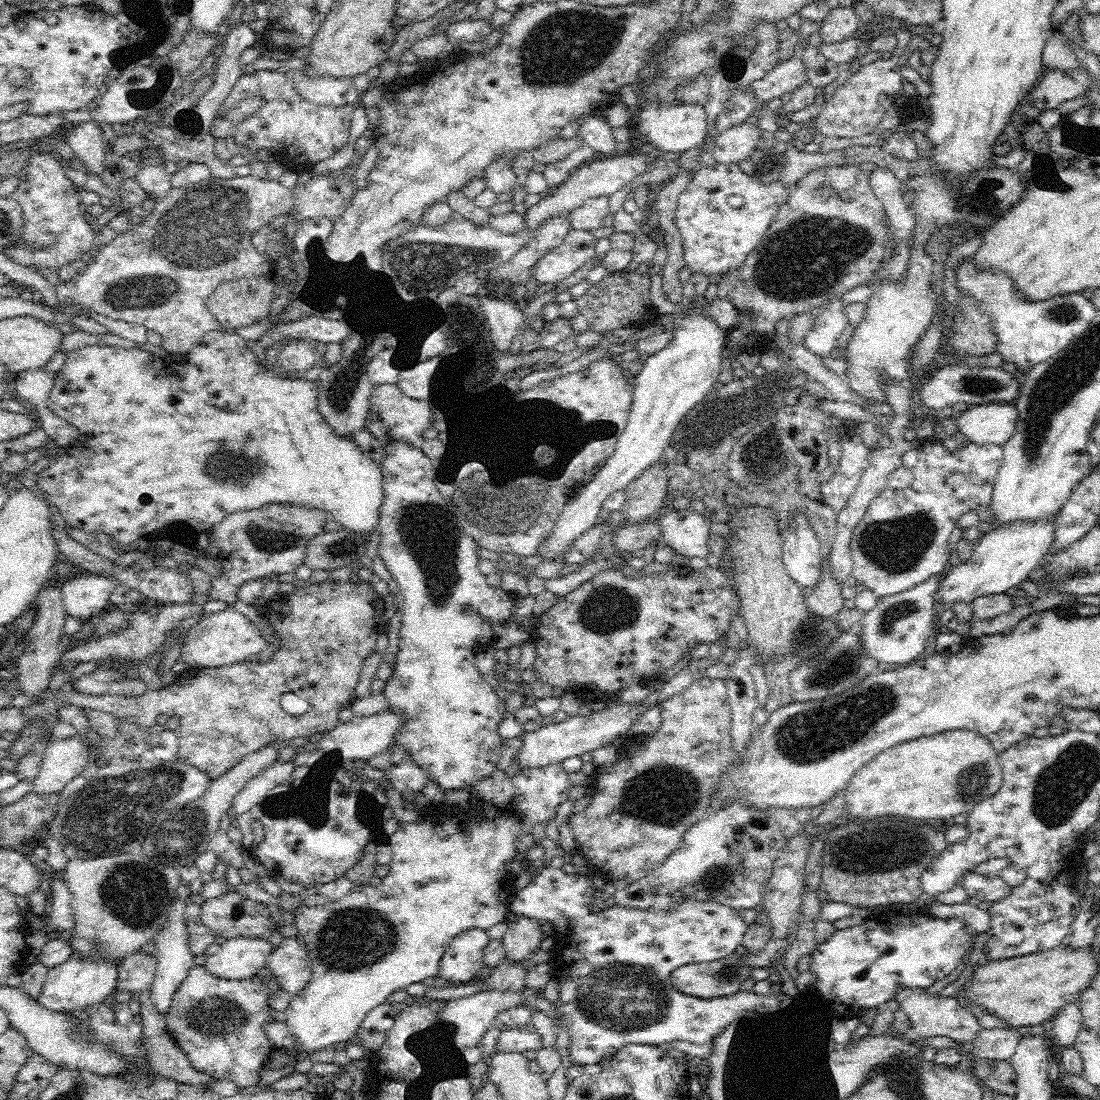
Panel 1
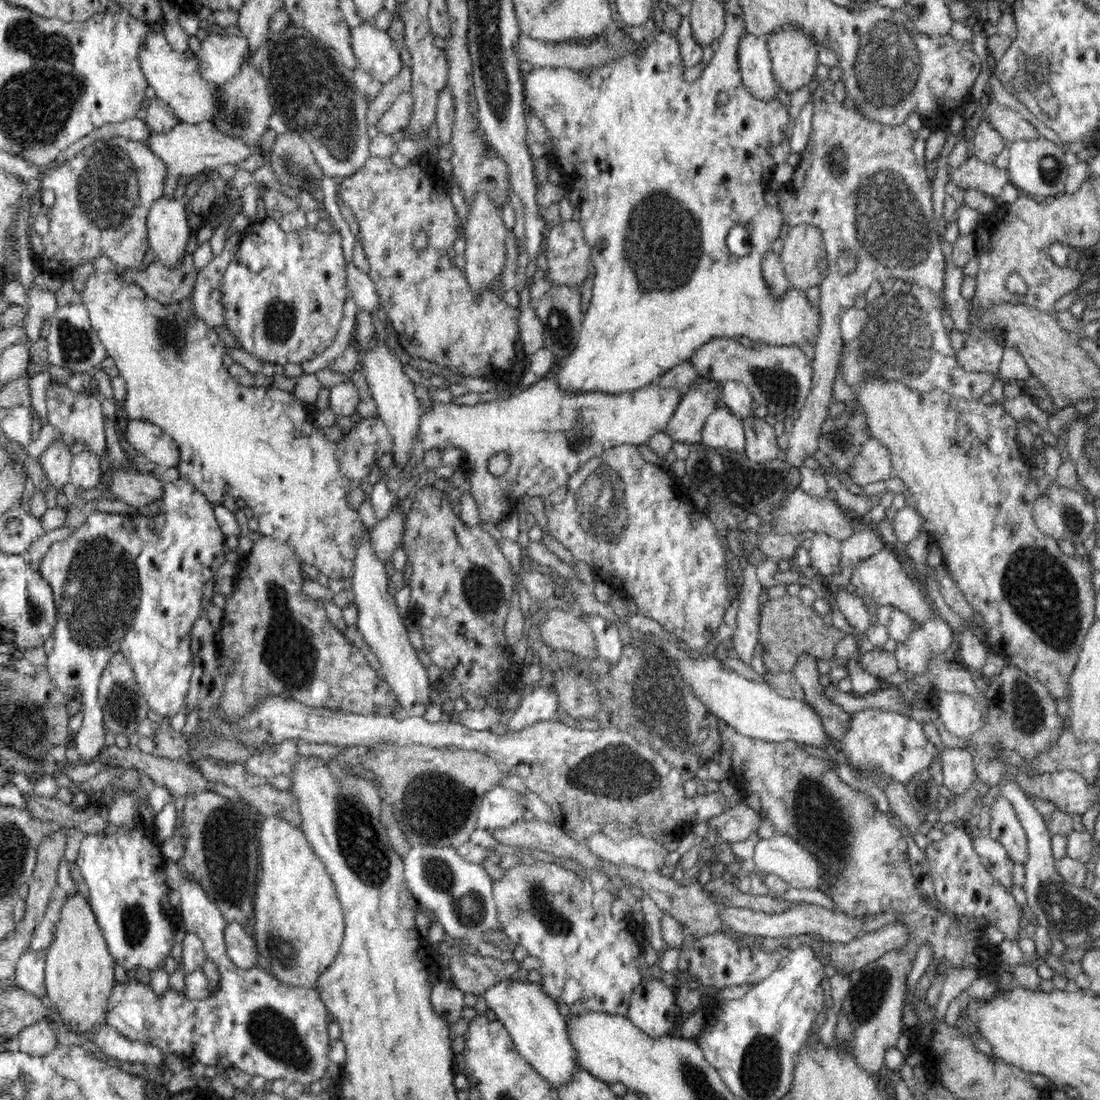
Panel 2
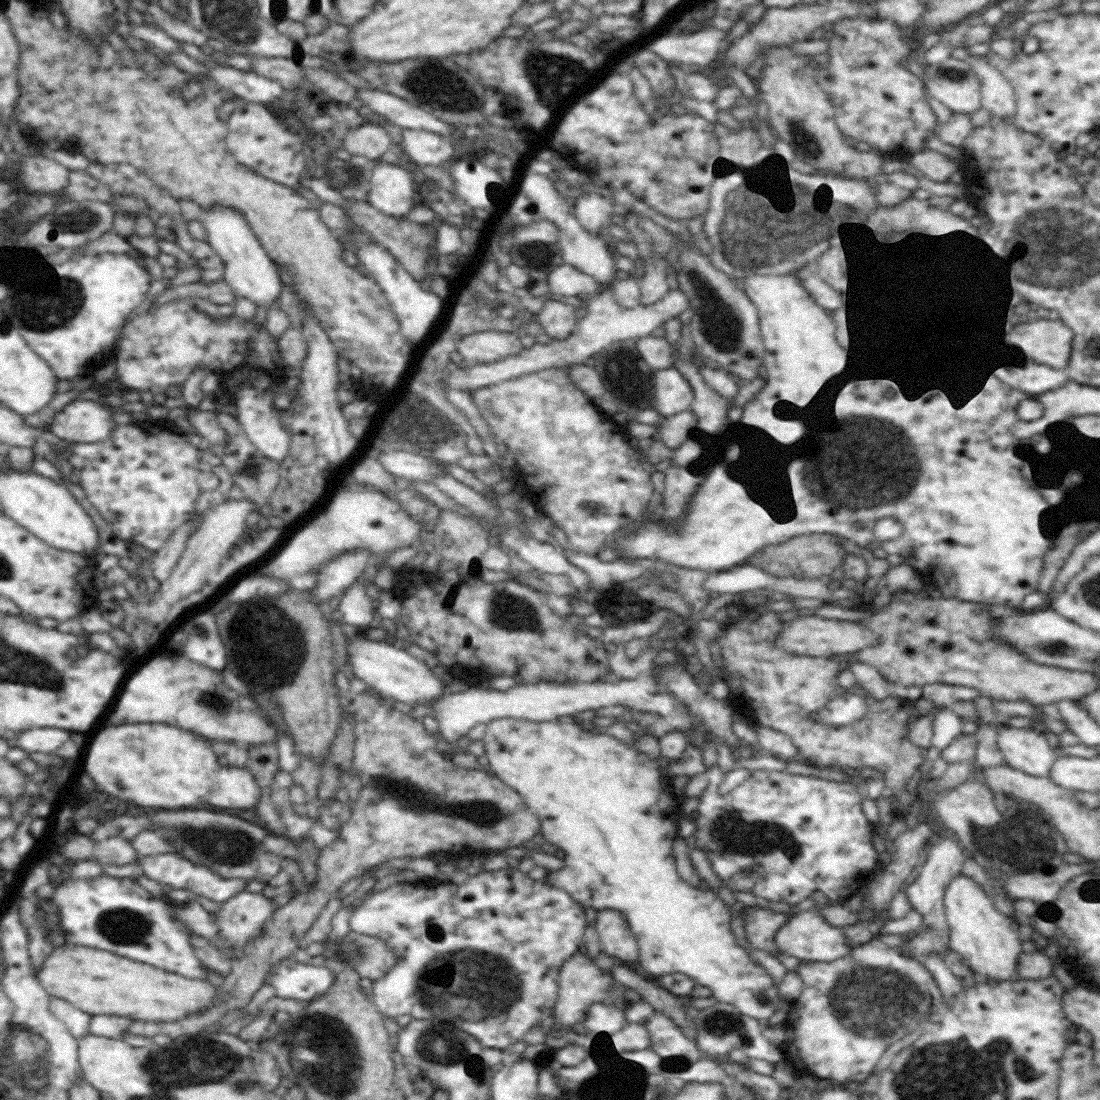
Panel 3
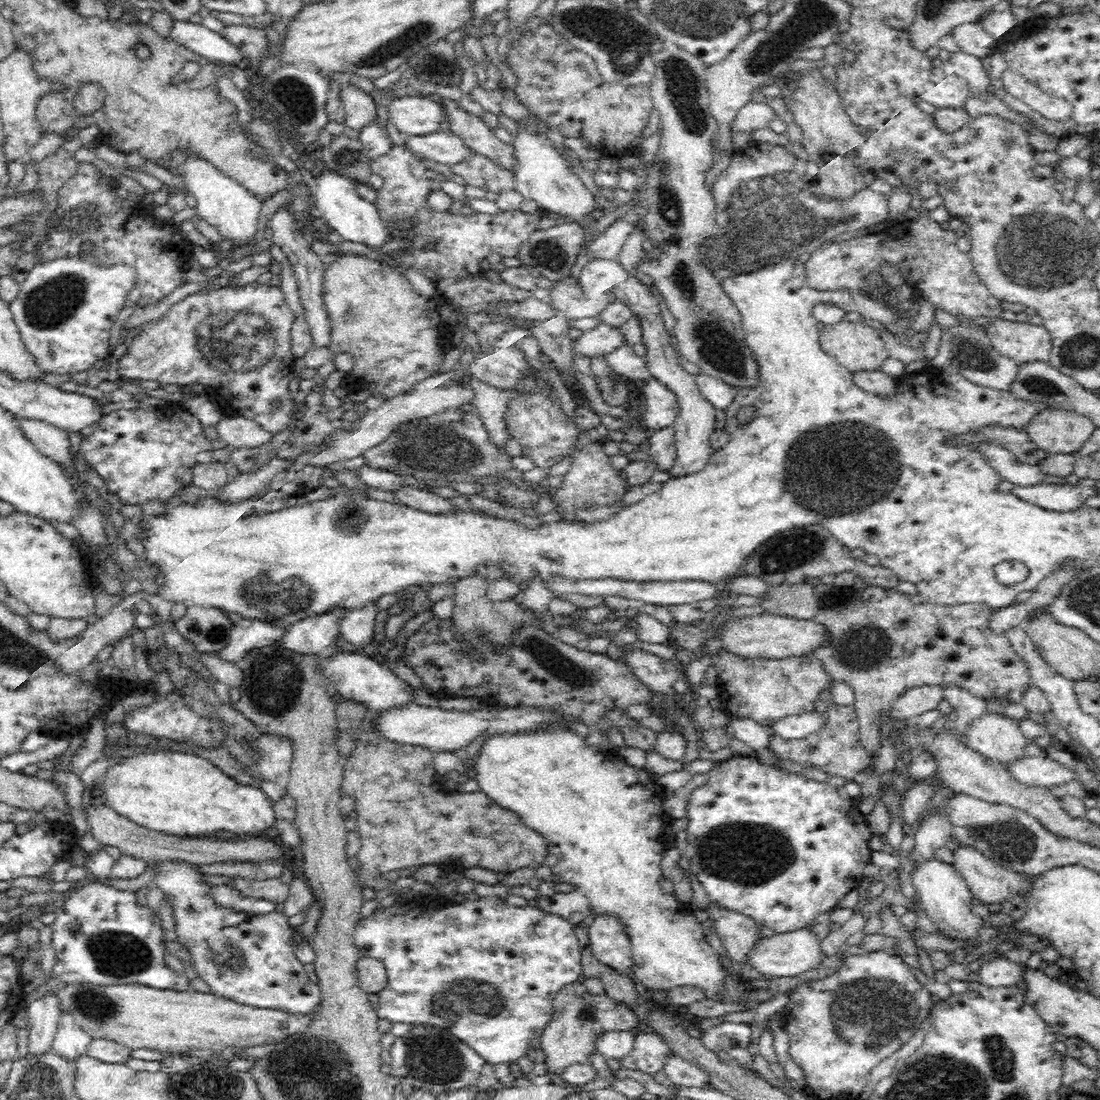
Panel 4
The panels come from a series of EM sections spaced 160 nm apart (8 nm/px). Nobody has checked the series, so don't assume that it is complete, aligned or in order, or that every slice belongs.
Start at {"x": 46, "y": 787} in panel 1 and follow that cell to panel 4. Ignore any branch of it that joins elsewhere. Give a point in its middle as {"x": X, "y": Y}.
{"x": 996, "y": 737}

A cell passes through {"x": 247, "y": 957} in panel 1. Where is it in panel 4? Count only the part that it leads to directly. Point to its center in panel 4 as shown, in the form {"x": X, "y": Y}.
{"x": 789, "y": 955}

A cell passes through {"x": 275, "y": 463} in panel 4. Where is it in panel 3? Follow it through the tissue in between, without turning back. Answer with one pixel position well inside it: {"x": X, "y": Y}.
{"x": 219, "y": 528}

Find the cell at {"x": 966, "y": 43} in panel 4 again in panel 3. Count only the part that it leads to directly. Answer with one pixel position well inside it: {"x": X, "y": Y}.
{"x": 996, "y": 95}

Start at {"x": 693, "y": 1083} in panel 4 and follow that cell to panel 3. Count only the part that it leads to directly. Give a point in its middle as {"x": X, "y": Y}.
{"x": 667, "y": 1042}

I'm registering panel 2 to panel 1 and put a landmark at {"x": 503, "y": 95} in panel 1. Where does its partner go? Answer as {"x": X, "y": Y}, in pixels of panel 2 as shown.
{"x": 1007, "y": 532}

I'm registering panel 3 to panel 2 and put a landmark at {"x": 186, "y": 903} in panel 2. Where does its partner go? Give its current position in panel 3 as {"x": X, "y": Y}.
{"x": 155, "y": 874}

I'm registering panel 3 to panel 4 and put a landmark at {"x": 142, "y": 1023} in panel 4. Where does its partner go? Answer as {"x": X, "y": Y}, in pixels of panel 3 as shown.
{"x": 135, "y": 998}

